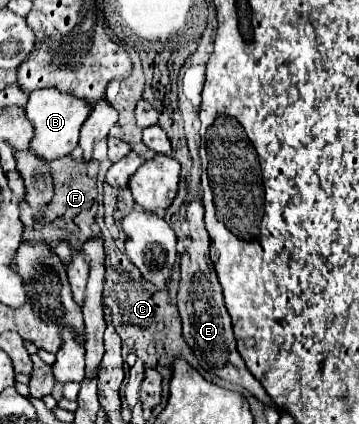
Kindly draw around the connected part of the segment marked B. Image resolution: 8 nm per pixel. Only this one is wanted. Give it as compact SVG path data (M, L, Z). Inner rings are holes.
M47 88L47 90L33 90L29 94L29 102L25 106L25 114L33 124L33 140L31 140L31 154L35 154L37 158L45 160L45 162L53 162L59 160L63 156L69 156L73 152L73 148L77 146L79 140L79 128L85 122L85 118L89 116L91 106L71 94L61 94L55 88Z

